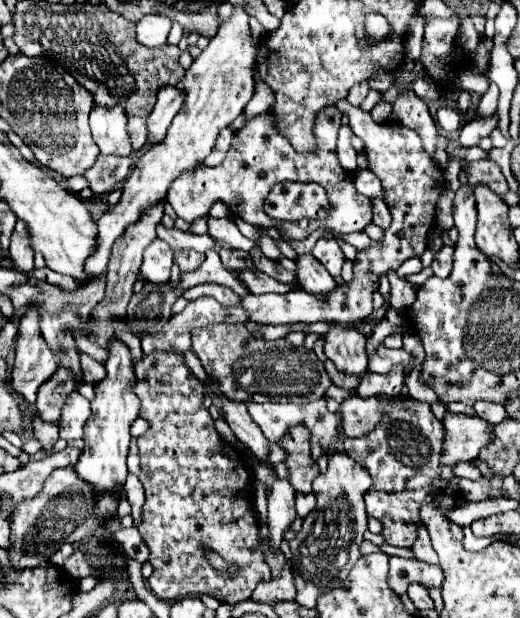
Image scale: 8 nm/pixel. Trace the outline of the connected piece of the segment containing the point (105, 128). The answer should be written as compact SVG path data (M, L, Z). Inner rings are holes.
M120 105L106 109L94 107L90 113L90 129L102 155L132 155L126 131L128 117Z

